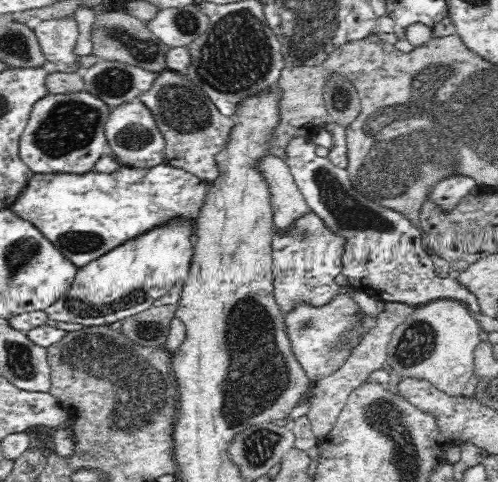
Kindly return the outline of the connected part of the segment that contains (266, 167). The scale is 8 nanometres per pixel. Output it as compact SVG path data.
M266 154L257 168L268 183L275 231L283 233L297 218L310 211L309 206L285 160Z

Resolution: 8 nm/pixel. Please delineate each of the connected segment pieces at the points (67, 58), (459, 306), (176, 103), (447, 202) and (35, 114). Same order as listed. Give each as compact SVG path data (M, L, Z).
M76 12L61 20L48 20L32 29L51 69L58 72L83 71L74 53L79 37Z
M446 298L414 306L412 314L409 314L392 333L387 346L387 363L402 378L424 380L449 396L461 396L468 380L475 376L473 354L477 344L481 342L480 325L468 310L466 303Z
M160 71L152 86L137 100L148 107L165 138L167 165L187 170L208 183L220 176L217 155L228 144L235 122L232 117L224 116L195 82L178 71Z
M470 176L444 177L433 186L429 198L445 213L451 211L476 185L477 182Z
M86 90L70 94L49 92L48 96L40 98L32 107L19 138L20 159L36 174L86 174L92 171L107 151L105 126L111 109L103 100Z

